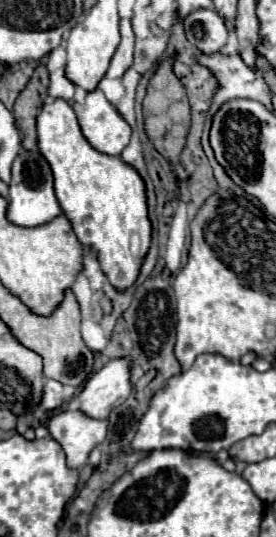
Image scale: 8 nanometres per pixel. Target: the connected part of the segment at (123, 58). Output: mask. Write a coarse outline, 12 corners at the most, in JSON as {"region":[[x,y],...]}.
{"region":[[121,21],[121,43],[111,59],[109,79],[123,77],[133,61],[131,21]]}

